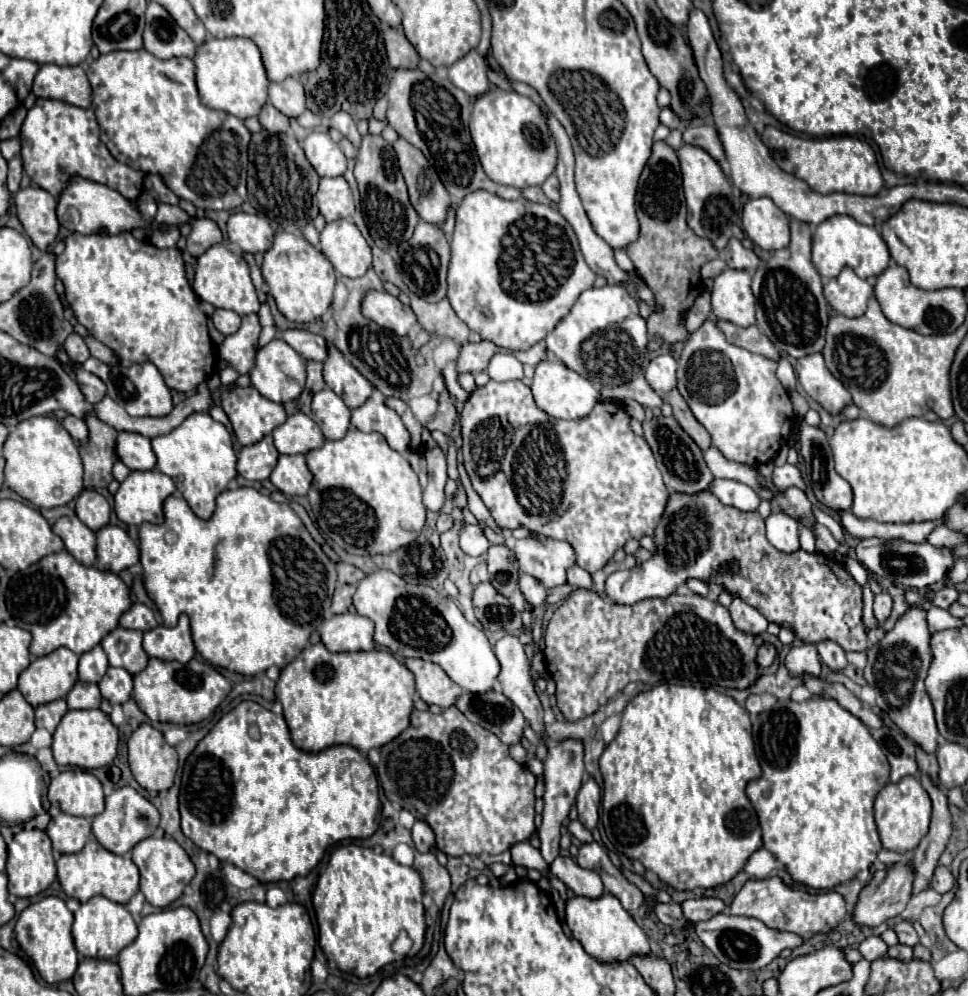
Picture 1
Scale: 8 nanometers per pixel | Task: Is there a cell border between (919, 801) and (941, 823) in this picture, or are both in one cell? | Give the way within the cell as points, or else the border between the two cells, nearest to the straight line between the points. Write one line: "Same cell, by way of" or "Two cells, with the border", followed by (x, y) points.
Two cells, with the border (910, 854), (914, 852), (914, 849), (918, 847), (926, 833), (928, 833), (932, 814), (930, 796), (922, 787), (917, 776)

